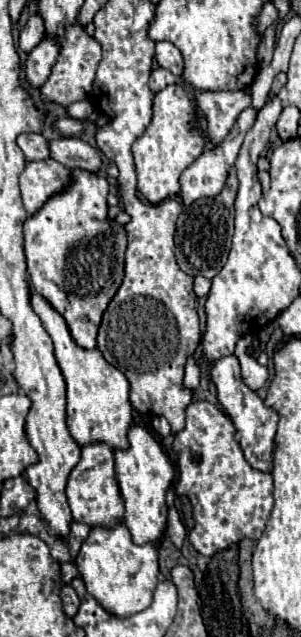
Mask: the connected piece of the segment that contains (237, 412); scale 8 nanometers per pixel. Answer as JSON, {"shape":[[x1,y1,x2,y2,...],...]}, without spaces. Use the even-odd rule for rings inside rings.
{"shape":[[234,354,224,356,214,362,212,366,212,380,216,384,216,396,220,406,224,408,226,416,232,420,236,426,236,442,240,442,242,454,246,462,260,472,270,472,272,470,272,450,274,450,274,436,276,436,276,426,278,426,278,414,270,406,264,404,264,400,250,390,240,374,240,364]]}

